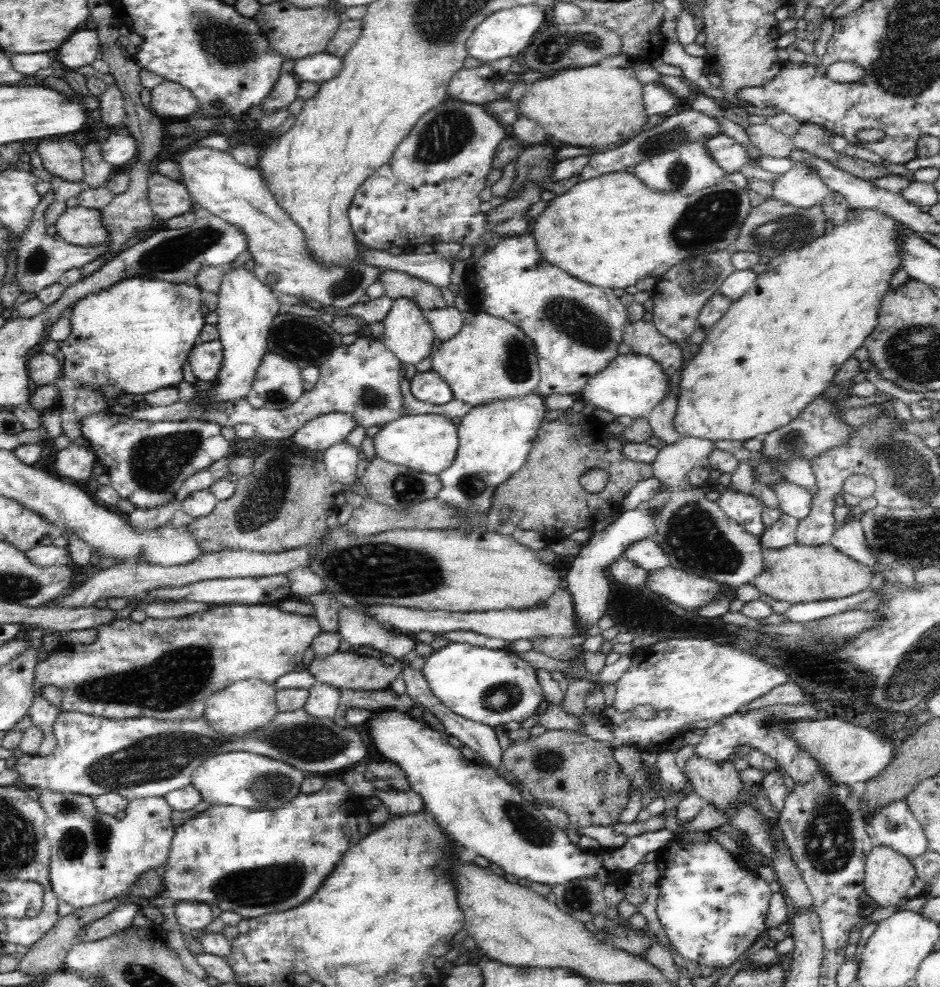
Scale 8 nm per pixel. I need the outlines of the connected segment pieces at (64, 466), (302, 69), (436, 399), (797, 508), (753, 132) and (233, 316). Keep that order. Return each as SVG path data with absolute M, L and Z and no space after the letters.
M70 444L57 452L54 462L54 472L60 478L72 482L86 482L91 475L92 464L97 456L92 448L82 448Z
M325 51L296 61L293 74L297 81L322 84L335 78L341 72L342 66L341 58Z
M429 370L417 371L410 381L412 396L430 404L446 404L453 399L452 389L440 374Z
M785 479L776 482L772 486L772 491L780 501L780 510L785 514L796 518L799 522L810 514L813 497L810 490Z
M768 123L753 124L746 130L759 154L772 158L786 158L794 150L793 137L768 126Z
M243 265L230 269L224 266L224 276L220 278L220 290L216 313L218 336L223 346L223 366L218 377L213 380L213 386L205 390L206 395L195 395L190 401L201 408L208 408L220 402L232 402L238 398L246 398L252 390L257 368L263 356L268 353L268 336L272 321L282 311L278 302L278 294L260 282L254 271Z

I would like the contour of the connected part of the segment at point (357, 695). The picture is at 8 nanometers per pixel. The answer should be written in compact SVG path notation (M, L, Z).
M340 687L339 704L348 708L368 708L378 713L385 713L386 709L396 709L408 713L414 708L416 701L408 693L398 694L390 690L352 690Z

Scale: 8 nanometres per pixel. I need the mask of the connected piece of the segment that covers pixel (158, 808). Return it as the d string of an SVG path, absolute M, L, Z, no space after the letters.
M54 791L38 792L39 803L43 806L48 821L45 823L45 833L51 844L50 882L60 901L65 900L74 909L86 909L92 905L120 898L121 894L127 893L148 869L154 869L162 876L176 828L171 821L173 810L163 797L132 799L125 808L124 818L116 819L112 814L102 814L94 806L94 798L88 795Z

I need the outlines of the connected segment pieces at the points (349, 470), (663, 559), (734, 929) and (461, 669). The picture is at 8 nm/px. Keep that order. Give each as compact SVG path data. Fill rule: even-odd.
M336 443L327 448L320 457L324 461L327 473L341 485L357 487L356 466L360 464L360 451L348 443Z
M654 538L634 542L624 552L624 557L647 571L662 570L666 566L671 566L670 558Z
M714 840L696 844L692 841L668 842L656 852L659 896L655 911L675 950L684 959L714 970L734 964L758 936L768 930L766 919L772 894L769 883L752 872L746 872L744 866Z
M446 643L434 650L426 659L423 673L430 690L442 703L462 718L468 718L474 722L481 722L496 728L504 726L508 722L524 722L526 718L536 712L536 708L542 702L542 686L538 684L536 668L530 662L519 657L514 650L506 651L504 648L490 650L487 647L472 646L464 643Z

